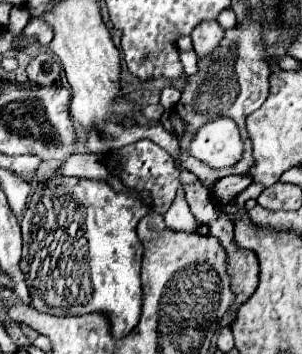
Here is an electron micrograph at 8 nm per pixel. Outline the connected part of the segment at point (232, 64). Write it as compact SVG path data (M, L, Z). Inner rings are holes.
M247 18L243 26L237 26L235 30L225 32L223 44L217 46L209 58L199 58L199 72L195 76L187 76L187 84L181 94L181 100L173 108L187 122L187 130L181 138L181 150L185 150L187 144L191 142L191 136L195 136L195 128L207 124L207 116L209 116L209 120L215 116L227 116L227 118L235 120L239 126L239 132L243 136L243 144L245 144L241 160L237 164L233 164L231 168L221 168L221 170L215 170L215 168L203 164L201 160L187 156L187 152L181 154L183 170L193 172L209 190L213 190L215 180L229 176L229 174L243 174L249 170L251 142L249 142L249 136L245 130L245 118L251 112L255 112L257 108L261 108L261 104L265 102L267 92L269 92L269 74L271 74L271 70L265 60L265 50L261 46L261 26L253 18Z

